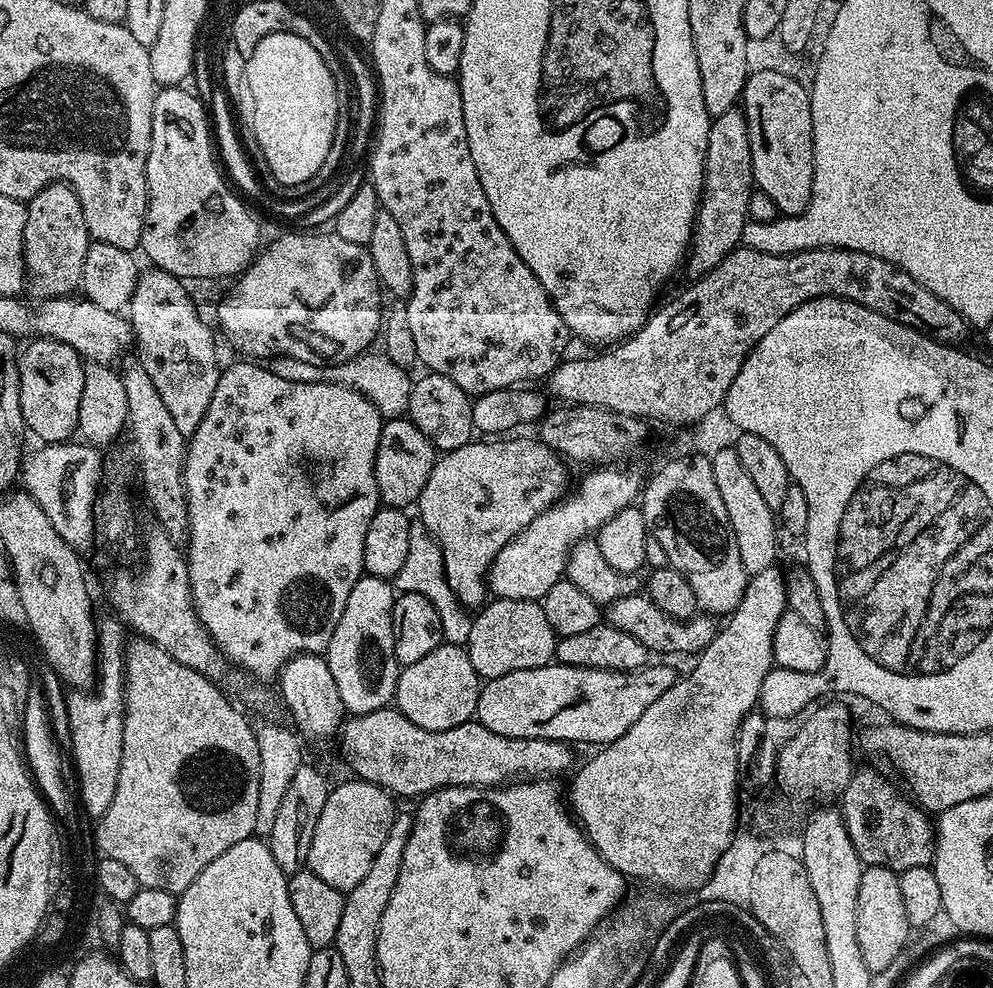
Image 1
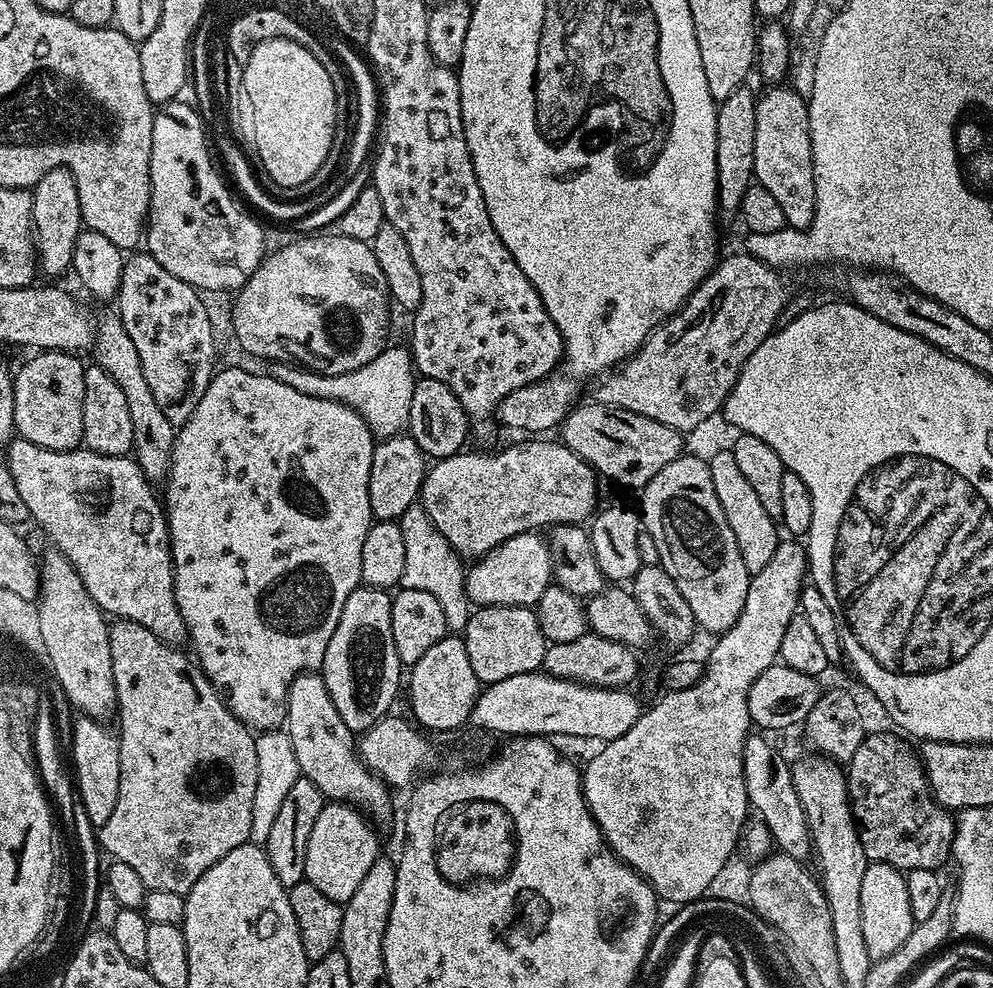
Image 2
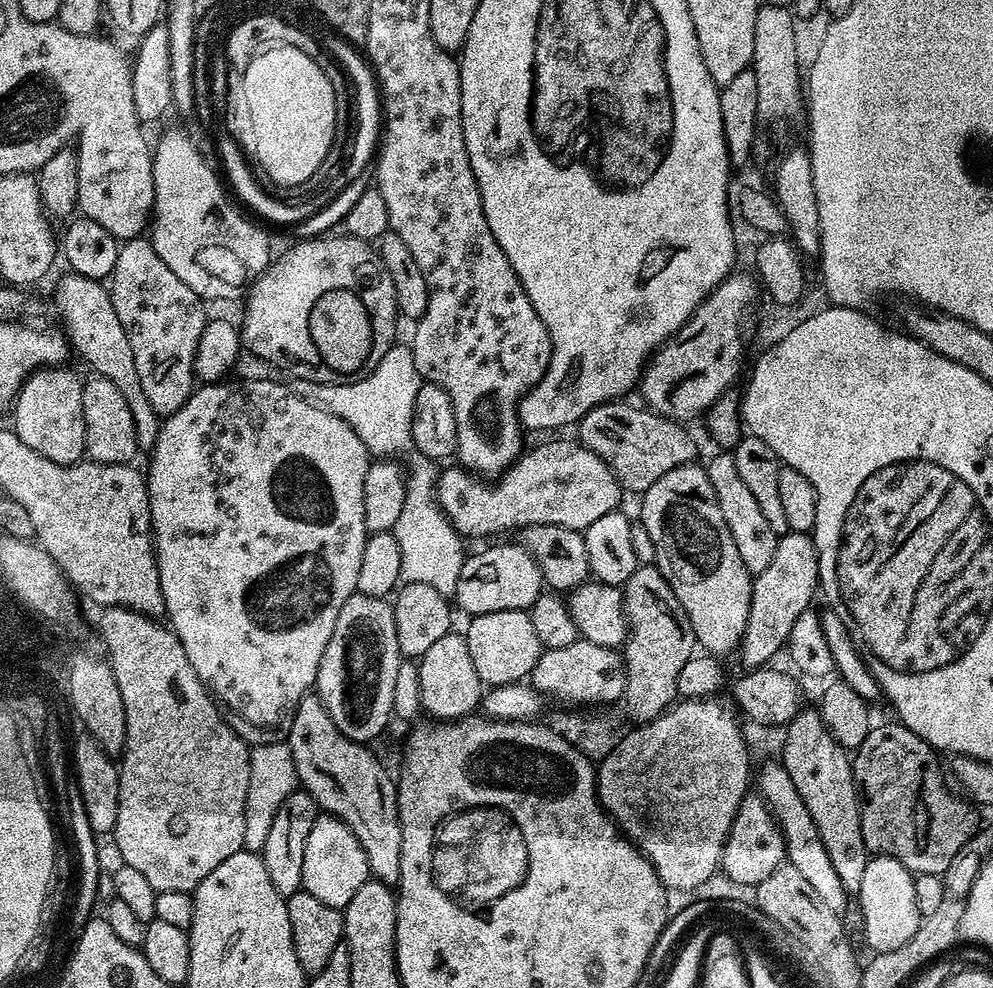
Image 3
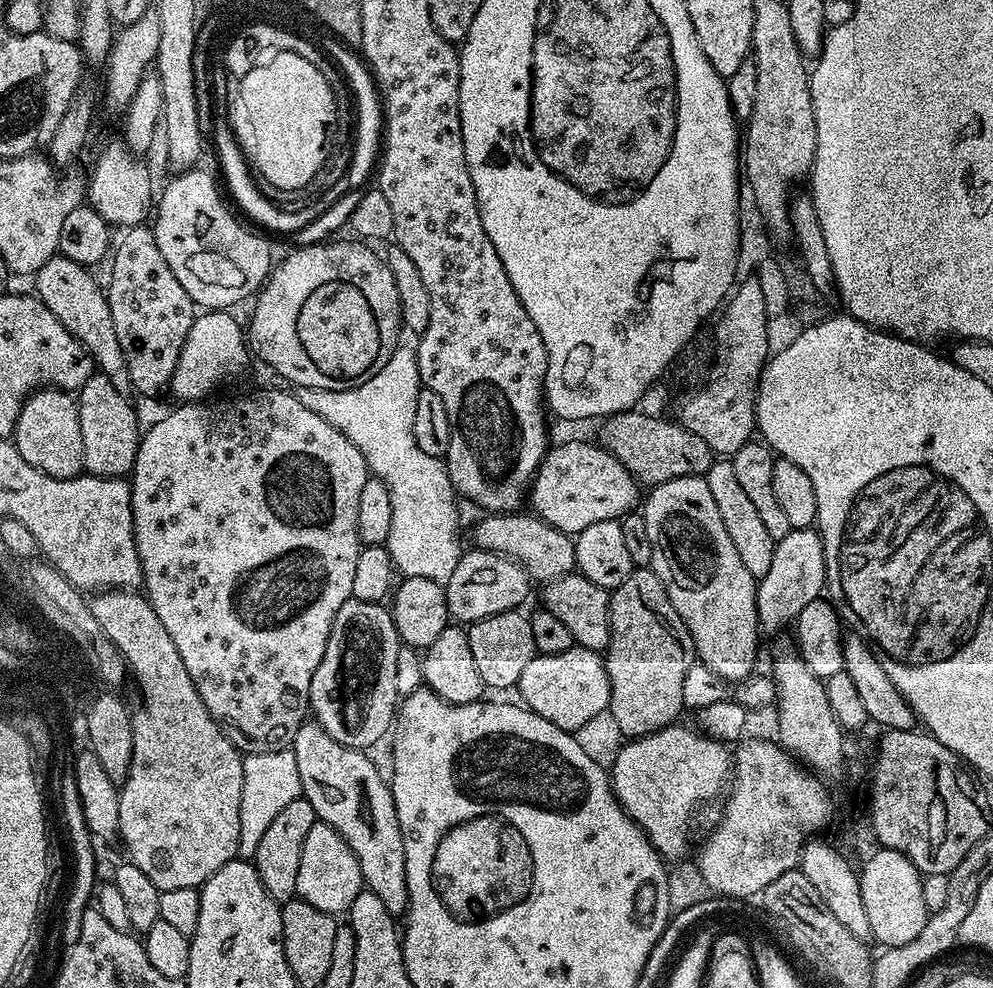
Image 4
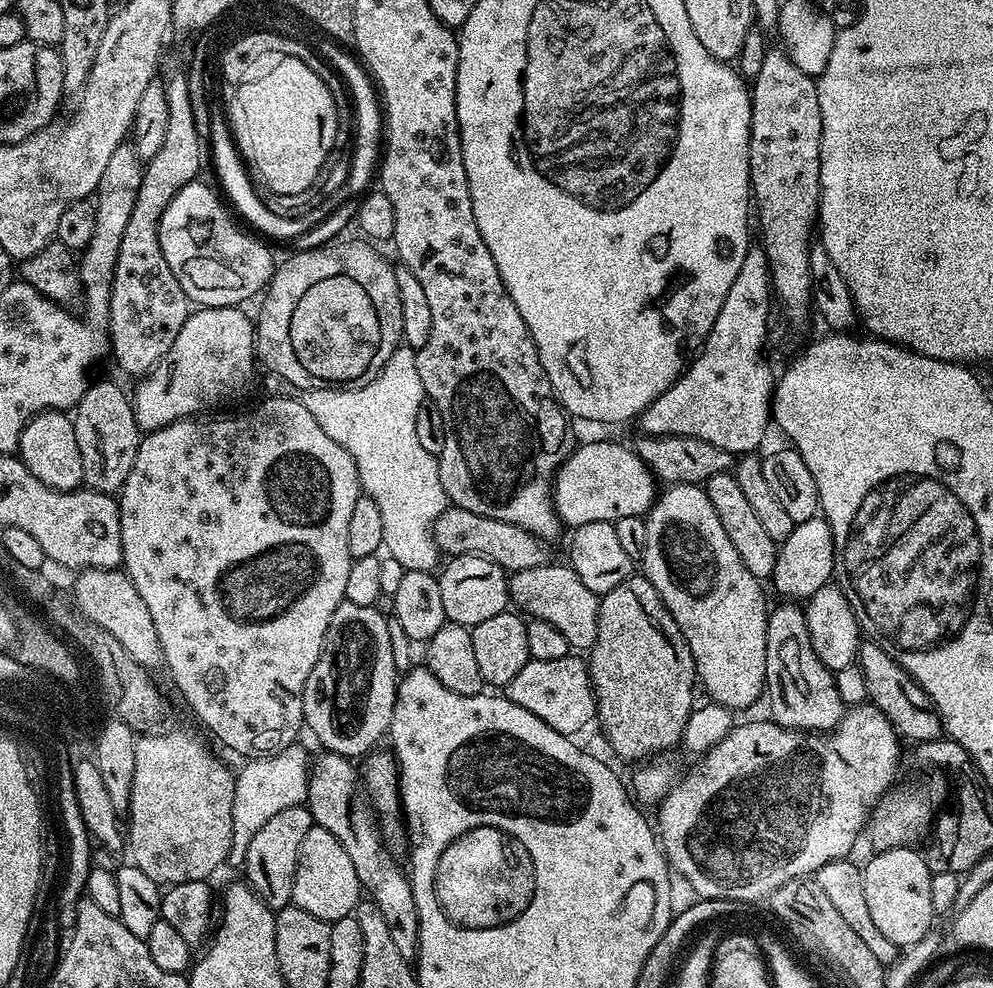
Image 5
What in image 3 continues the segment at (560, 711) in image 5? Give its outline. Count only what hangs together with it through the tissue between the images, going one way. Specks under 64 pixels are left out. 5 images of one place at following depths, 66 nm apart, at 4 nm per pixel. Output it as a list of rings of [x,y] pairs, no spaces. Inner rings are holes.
[[[582,639],[570,642],[570,646],[543,649],[530,677],[532,688],[541,697],[549,696],[550,699],[557,700],[560,703],[557,705],[560,706],[570,706],[566,704],[612,704],[615,700],[617,703],[623,697],[625,682],[626,670],[624,669],[623,655],[615,648],[594,646],[594,642]]]

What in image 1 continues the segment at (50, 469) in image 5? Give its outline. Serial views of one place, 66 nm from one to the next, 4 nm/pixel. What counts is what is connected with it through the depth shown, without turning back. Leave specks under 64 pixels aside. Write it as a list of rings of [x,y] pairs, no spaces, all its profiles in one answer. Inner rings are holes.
[[[36,338],[25,344],[28,345],[25,348],[23,345],[16,362],[24,427],[44,444],[71,441],[78,432],[78,402],[82,398],[85,361],[66,342]]]

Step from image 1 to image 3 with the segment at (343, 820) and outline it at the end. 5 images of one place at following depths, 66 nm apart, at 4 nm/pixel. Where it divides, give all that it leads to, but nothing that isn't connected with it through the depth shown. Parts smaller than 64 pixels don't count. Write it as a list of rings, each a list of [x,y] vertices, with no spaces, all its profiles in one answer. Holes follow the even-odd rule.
[[[317,815],[314,827],[306,837],[306,851],[302,857],[301,889],[314,894],[314,898],[319,898],[321,902],[326,902],[326,906],[343,910],[350,898],[354,898],[358,886],[362,886],[362,882],[369,878],[366,854],[361,850],[358,838],[354,838],[352,831],[337,816]]]

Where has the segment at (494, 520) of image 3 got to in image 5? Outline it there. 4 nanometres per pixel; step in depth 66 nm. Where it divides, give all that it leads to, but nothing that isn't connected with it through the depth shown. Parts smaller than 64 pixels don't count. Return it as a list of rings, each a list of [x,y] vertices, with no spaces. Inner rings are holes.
[[[592,440],[581,448],[573,447],[556,469],[552,502],[556,513],[569,529],[586,522],[615,521],[618,518],[647,517],[656,503],[658,480],[646,462],[631,447],[612,440]]]

